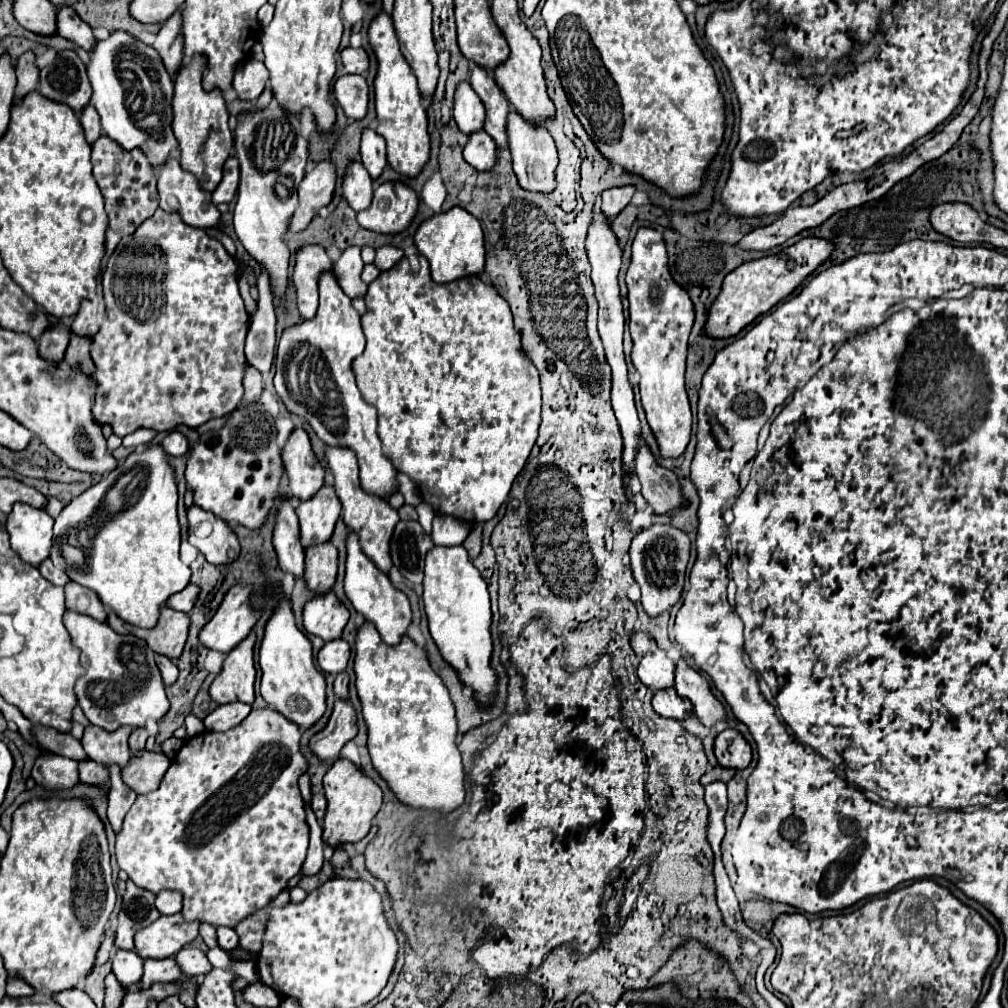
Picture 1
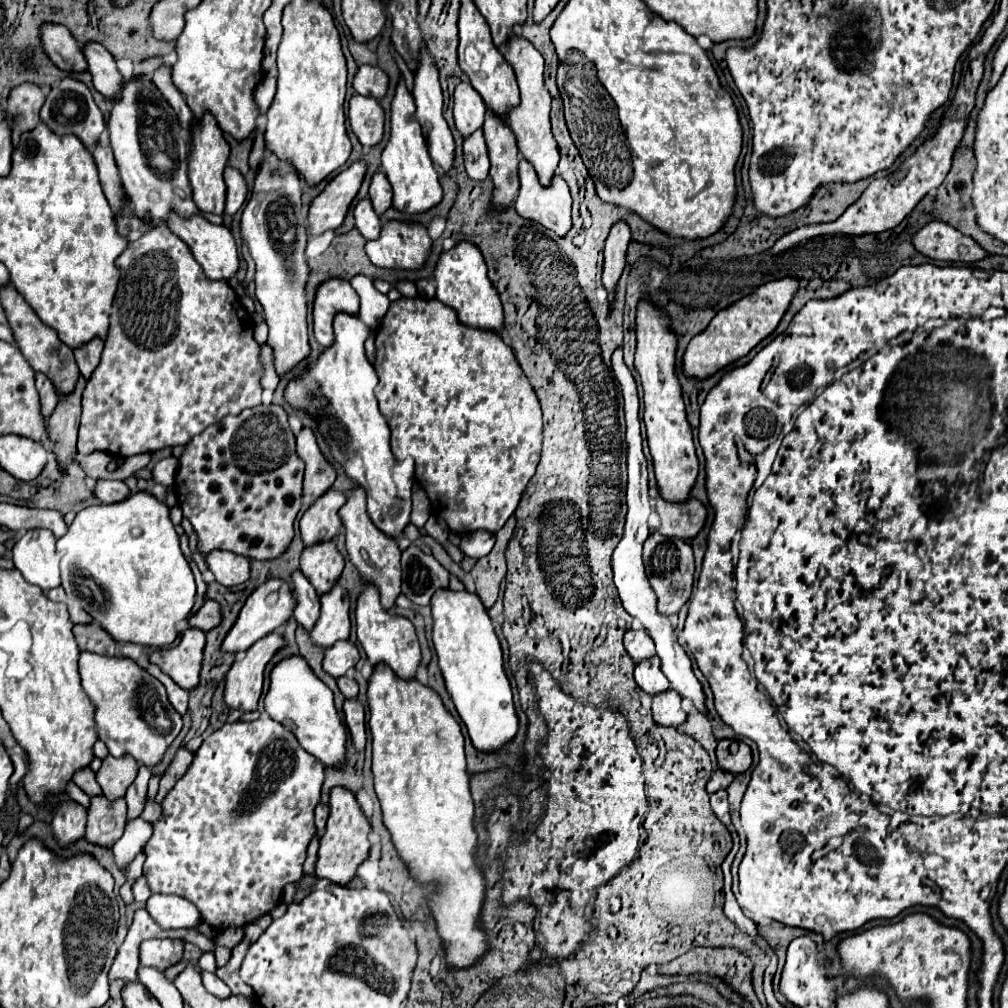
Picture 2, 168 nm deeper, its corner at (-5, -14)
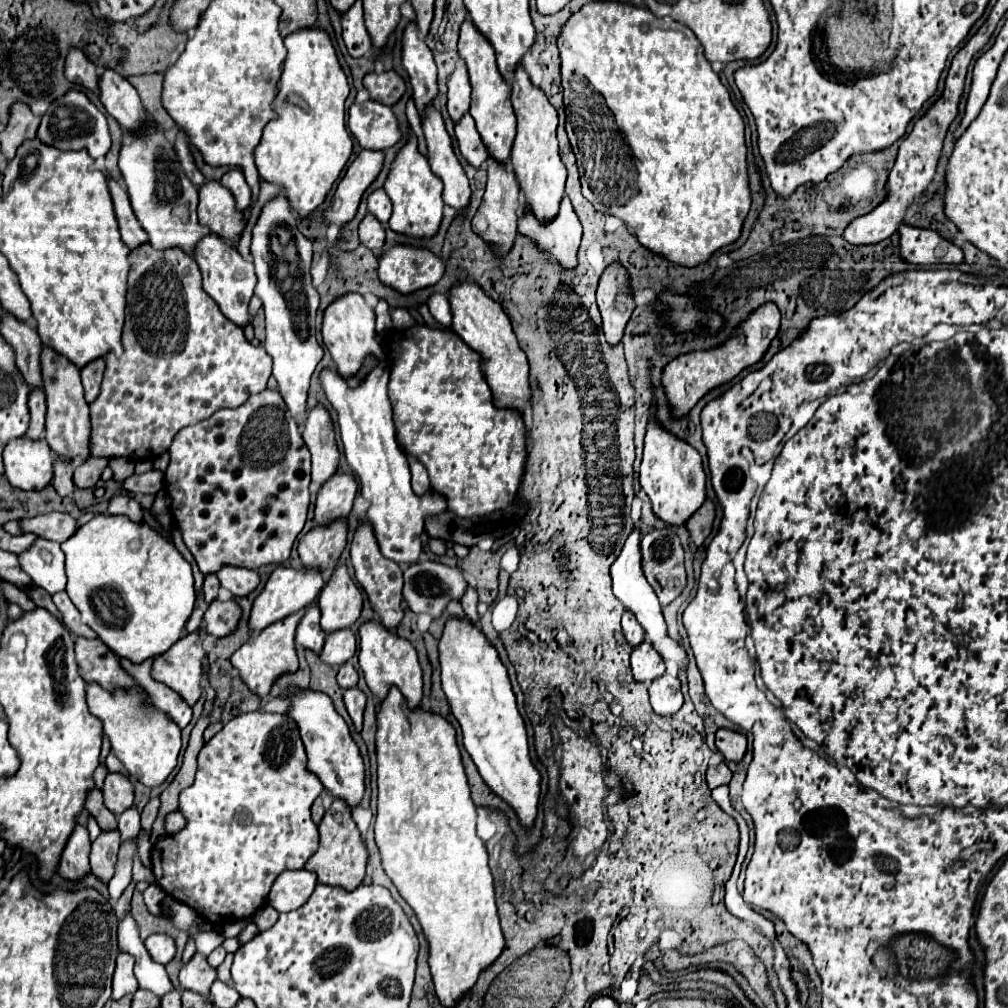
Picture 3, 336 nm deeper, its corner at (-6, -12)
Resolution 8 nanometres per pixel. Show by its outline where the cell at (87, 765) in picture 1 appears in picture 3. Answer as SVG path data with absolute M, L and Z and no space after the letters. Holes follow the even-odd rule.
M102 830L100 836L92 842L90 850L90 866L92 872L108 882L114 874L114 864L116 864L116 854L120 848L120 832L116 830Z

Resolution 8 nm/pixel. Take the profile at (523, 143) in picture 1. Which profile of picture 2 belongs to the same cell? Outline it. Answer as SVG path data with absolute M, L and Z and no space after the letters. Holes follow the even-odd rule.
M527 160L519 162L519 180L521 180L521 190L515 200L517 214L525 220L533 220L541 224L547 230L553 230L557 236L567 236L567 232L571 230L571 194L569 194L565 180L555 176L551 186L543 188L537 180L535 170L531 168L531 164L527 164Z

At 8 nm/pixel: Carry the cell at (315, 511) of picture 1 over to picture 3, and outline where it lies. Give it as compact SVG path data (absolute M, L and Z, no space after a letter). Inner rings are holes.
M336 474L326 480L318 492L314 506L314 522L318 526L328 526L334 520L346 518L352 510L352 500L356 496L356 480L352 474Z

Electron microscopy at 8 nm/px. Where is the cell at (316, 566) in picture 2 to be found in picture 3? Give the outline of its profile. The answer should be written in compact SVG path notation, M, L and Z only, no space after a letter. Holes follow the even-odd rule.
M336 520L330 526L316 526L300 538L298 554L304 568L316 568L330 572L336 568L342 550L346 548L348 526L344 520Z

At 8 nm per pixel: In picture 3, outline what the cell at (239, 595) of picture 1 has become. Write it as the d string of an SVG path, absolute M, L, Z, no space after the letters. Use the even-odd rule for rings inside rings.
M282 566L276 568L270 574L264 590L258 594L258 598L252 604L252 614L248 620L250 634L256 634L256 632L264 630L266 626L310 606L314 602L314 598L318 596L318 592L322 590L322 586L324 586L324 576L318 570L306 570L306 568L294 570L294 568L282 568Z

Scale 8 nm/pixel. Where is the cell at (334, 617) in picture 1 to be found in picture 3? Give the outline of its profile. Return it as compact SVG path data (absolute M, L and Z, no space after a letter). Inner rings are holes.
M346 566L336 568L328 584L322 588L318 606L322 612L320 626L326 634L350 628L362 610L362 594L350 578Z

